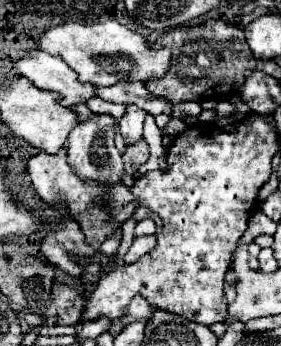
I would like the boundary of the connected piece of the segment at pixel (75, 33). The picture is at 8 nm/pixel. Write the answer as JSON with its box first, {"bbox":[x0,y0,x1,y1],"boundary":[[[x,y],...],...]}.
{"bbox":[38,19,170,85],"boundary":[[[104,19],[96,23],[68,21],[48,27],[38,39],[38,47],[52,55],[62,57],[70,69],[78,73],[78,79],[94,85],[114,85],[118,81],[148,81],[162,77],[170,63],[170,51],[152,51],[140,33],[130,31],[116,19]]]}

